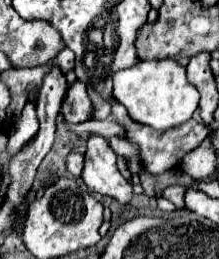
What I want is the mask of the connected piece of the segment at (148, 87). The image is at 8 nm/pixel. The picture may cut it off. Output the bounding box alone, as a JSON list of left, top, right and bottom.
[113,60,199,130]

